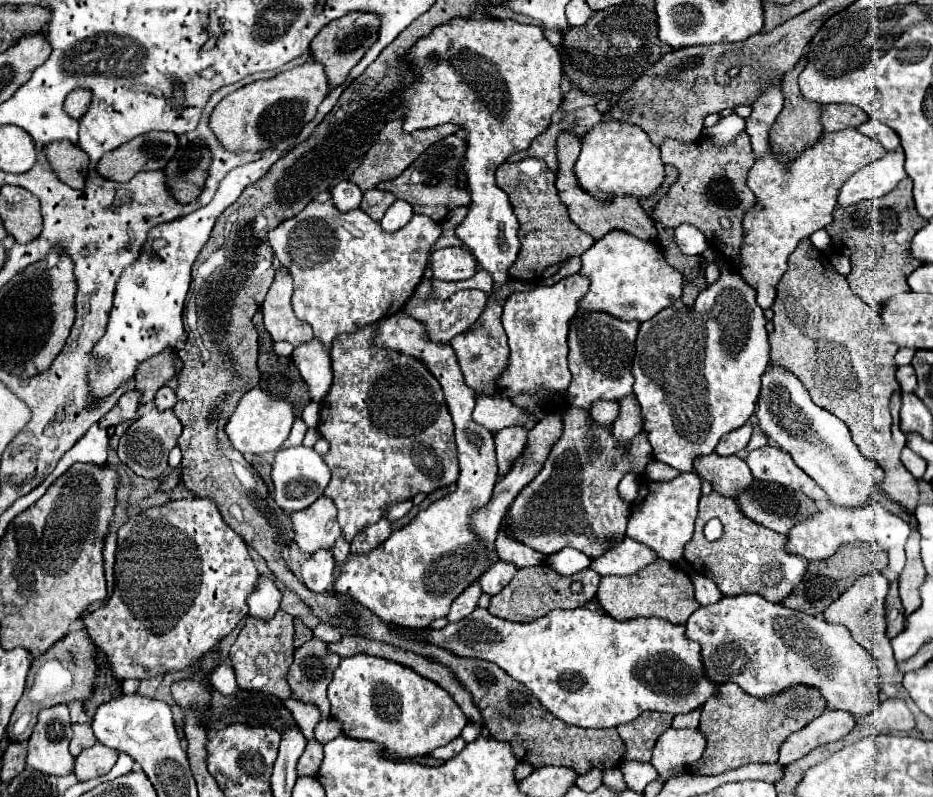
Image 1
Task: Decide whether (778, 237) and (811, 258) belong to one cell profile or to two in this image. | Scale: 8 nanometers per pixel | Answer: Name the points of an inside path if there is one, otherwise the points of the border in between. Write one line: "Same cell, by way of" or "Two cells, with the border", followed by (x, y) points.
Two cells, with the border (771, 309), (777, 297), (778, 283), (780, 283), (780, 279), (788, 270), (788, 257), (804, 239), (810, 238)

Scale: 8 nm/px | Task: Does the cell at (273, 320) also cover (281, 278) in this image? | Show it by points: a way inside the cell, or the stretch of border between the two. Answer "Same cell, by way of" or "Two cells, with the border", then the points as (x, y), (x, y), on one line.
Same cell, by way of (274, 301)

